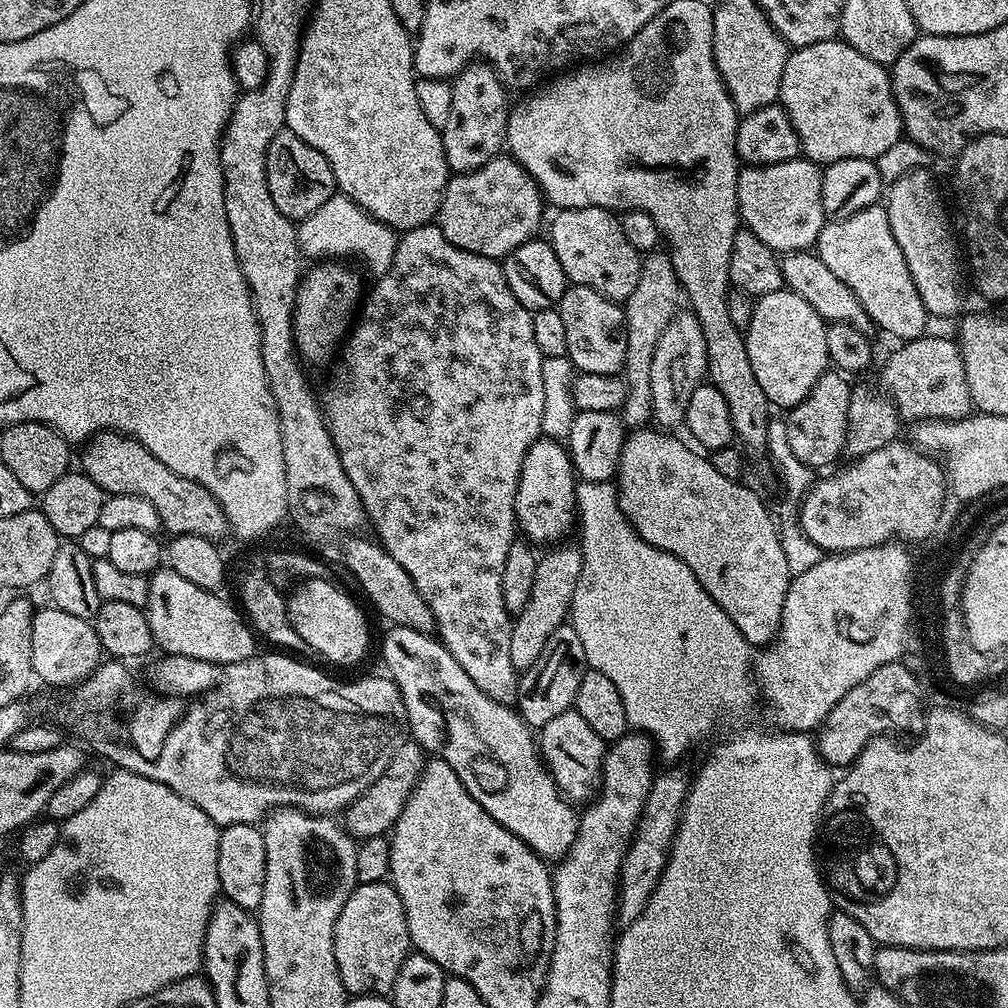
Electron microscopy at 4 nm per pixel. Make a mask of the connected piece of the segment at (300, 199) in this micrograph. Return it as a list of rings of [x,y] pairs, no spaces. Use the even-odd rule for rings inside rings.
[[[287,130],[274,134],[270,150],[266,150],[266,182],[270,186],[270,198],[274,198],[274,206],[278,206],[278,210],[282,210],[282,214],[286,214],[286,218],[290,218],[293,222],[305,220],[307,216],[314,214],[314,210],[318,210],[318,206],[330,202],[330,198],[338,192],[334,170],[330,170],[328,159],[318,150],[314,150],[314,146],[302,142],[298,134]]]

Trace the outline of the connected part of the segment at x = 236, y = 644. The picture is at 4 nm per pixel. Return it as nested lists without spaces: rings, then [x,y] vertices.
[[[161,566],[150,577],[148,621],[152,643],[169,656],[198,658],[202,662],[229,664],[249,660],[257,651],[257,637],[235,603],[227,604],[211,588],[194,586],[173,568]]]

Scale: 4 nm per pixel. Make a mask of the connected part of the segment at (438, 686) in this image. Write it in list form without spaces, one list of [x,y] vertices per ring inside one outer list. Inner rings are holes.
[[[392,626],[387,630],[389,632],[385,634],[384,641],[380,644],[380,652],[384,655],[385,666],[388,667],[386,669],[387,675],[396,683],[402,694],[402,702],[406,706],[406,714],[408,715],[408,732],[411,739],[419,744],[425,753],[445,760],[450,766],[450,770],[454,770],[454,774],[458,774],[458,778],[462,778],[462,786],[466,786],[466,790],[476,799],[478,806],[482,806],[482,810],[486,810],[486,814],[490,814],[503,828],[510,830],[518,838],[522,838],[522,842],[526,842],[526,846],[530,846],[537,856],[548,862],[559,861],[567,854],[574,842],[576,831],[580,825],[580,816],[572,809],[575,807],[562,795],[559,786],[552,781],[551,774],[545,768],[543,760],[540,759],[540,749],[534,739],[533,729],[524,723],[515,707],[491,700],[485,692],[478,690],[478,686],[474,686],[474,678],[470,678],[470,674],[466,674],[466,670],[462,670],[462,666],[458,666],[458,662],[450,654],[450,650],[446,650],[446,646],[440,643],[435,635],[410,630],[406,626]]]

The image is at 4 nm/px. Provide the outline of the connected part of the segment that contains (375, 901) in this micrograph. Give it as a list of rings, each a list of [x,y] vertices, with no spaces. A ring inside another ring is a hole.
[[[357,883],[350,898],[346,898],[346,906],[342,906],[342,914],[338,914],[338,922],[334,926],[334,958],[338,962],[338,974],[344,983],[344,991],[352,996],[388,996],[411,948],[406,910],[402,906],[402,898],[393,890],[391,883]]]

